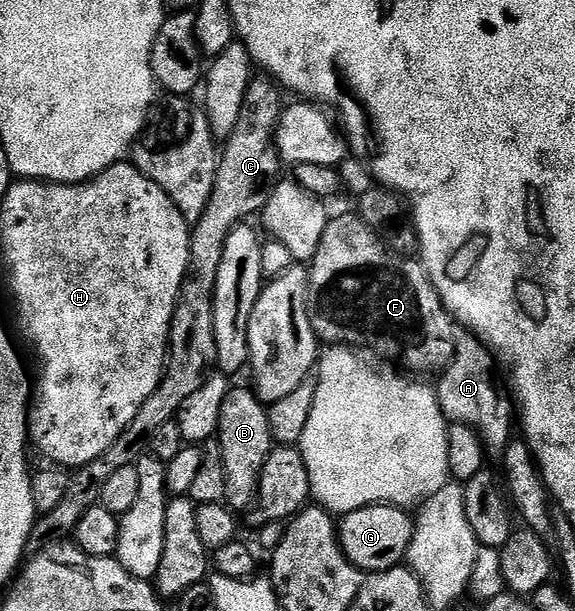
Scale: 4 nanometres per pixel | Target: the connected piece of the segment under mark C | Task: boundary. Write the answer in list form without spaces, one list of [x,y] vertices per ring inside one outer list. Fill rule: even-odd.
[[[266,75],[252,76],[245,91],[244,103],[241,104],[241,115],[237,116],[237,127],[225,140],[219,154],[217,179],[213,183],[213,195],[209,195],[209,207],[205,215],[191,229],[191,246],[189,247],[189,267],[181,283],[179,302],[171,320],[171,330],[167,340],[167,363],[161,383],[137,411],[137,419],[117,435],[113,447],[105,451],[93,463],[83,465],[69,476],[69,487],[61,503],[53,511],[36,516],[35,526],[27,540],[26,552],[34,555],[45,547],[58,545],[74,538],[77,523],[89,507],[99,504],[101,491],[105,483],[120,467],[135,464],[151,448],[153,434],[165,423],[175,420],[177,411],[197,387],[206,381],[217,366],[217,339],[213,335],[213,299],[217,283],[217,267],[221,265],[225,243],[237,226],[244,224],[254,215],[262,214],[271,191],[280,176],[281,162],[279,152],[275,149],[275,128],[285,108],[284,94],[280,86]]]

